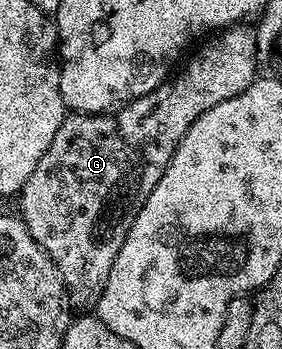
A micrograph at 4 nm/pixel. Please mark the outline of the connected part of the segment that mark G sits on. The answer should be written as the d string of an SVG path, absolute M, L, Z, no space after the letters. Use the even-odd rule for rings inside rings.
M247 26L224 28L214 38L208 39L208 44L188 62L184 72L176 71L161 86L124 107L118 113L119 124L111 114L71 112L64 116L61 130L57 130L53 142L49 142L49 150L45 150L41 162L37 162L37 170L29 174L25 186L17 194L17 212L23 225L55 263L76 309L91 310L98 305L105 282L109 282L109 270L113 270L117 250L121 250L141 206L149 194L153 194L153 186L161 182L161 174L165 174L189 126L193 126L205 110L213 110L217 102L241 94L256 80L255 60L259 52L255 32L243 27Z

